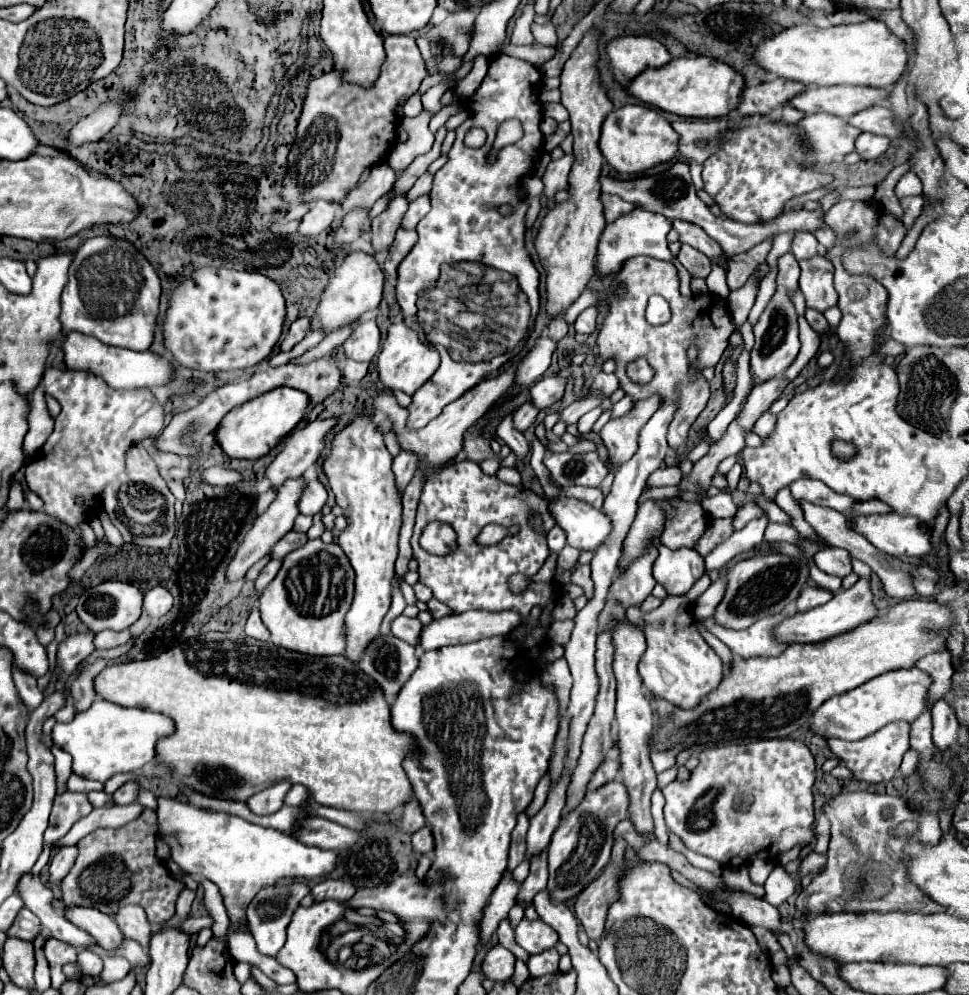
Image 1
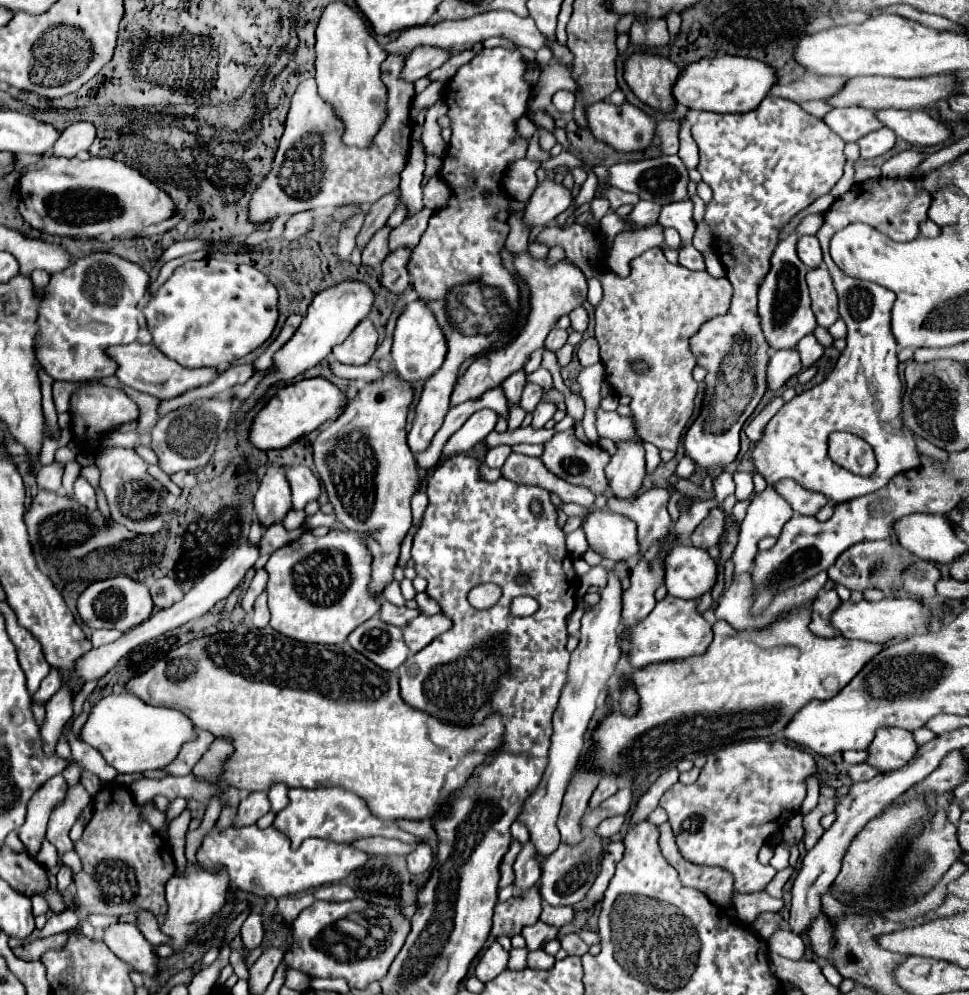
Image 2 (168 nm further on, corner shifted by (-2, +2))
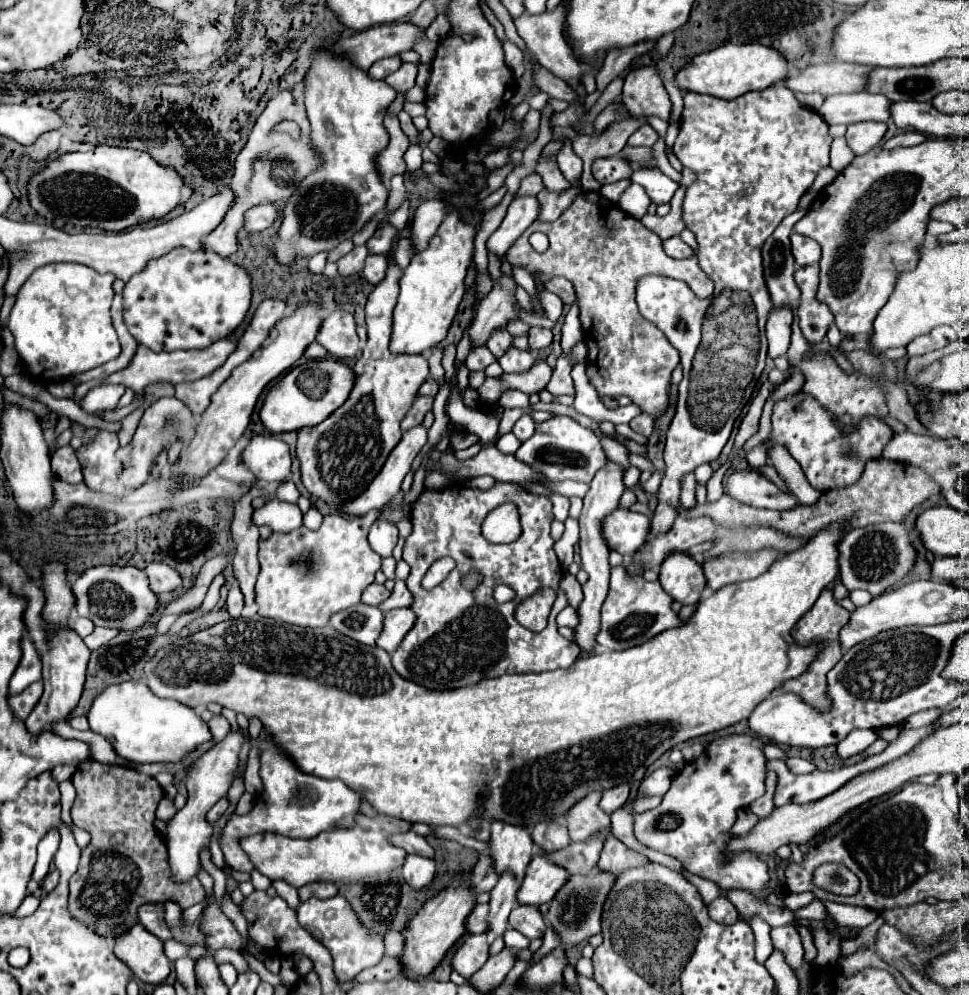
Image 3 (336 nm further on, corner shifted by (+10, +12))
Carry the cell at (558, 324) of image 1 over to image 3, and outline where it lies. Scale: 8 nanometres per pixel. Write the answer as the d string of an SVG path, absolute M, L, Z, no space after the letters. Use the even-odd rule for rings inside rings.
M532 326L528 332L528 342L530 342L532 350L540 350L552 342L552 332L546 328L540 328L540 326Z

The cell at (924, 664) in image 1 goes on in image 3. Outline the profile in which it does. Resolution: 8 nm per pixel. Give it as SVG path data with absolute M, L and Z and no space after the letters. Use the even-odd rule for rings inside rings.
M776 446L774 450L770 450L770 458L772 458L770 460L772 466L784 480L786 488L800 500L800 504L816 504L818 502L818 498L822 494L808 484L800 464L786 452L784 446Z

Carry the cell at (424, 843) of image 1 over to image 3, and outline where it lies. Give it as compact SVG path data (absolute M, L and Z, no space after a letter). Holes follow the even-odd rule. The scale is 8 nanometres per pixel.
M408 854L404 860L402 876L410 886L424 888L434 878L434 860L418 854Z

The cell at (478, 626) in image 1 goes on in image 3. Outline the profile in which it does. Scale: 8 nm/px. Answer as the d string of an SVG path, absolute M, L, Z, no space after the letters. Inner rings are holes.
M398 608L398 610L386 612L384 630L378 638L378 646L382 650L386 650L388 654L392 654L398 648L398 644L402 642L402 638L410 632L414 622L416 622L416 616L410 608Z

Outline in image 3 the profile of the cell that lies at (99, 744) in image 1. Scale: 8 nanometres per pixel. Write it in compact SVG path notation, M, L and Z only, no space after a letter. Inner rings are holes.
M142 680L124 682L120 686L108 686L108 690L102 690L94 698L86 718L90 730L108 738L120 758L136 764L176 762L194 746L212 738L206 722L202 722L192 708L176 700L154 696Z

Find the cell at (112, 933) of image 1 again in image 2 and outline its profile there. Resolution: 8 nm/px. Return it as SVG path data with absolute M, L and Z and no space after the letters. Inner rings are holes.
M114 924L110 928L106 928L106 934L104 934L104 944L120 958L124 960L126 964L132 966L132 970L140 972L140 974L148 974L152 978L158 976L158 956L152 948L152 944L142 936L142 932L138 930L136 924Z

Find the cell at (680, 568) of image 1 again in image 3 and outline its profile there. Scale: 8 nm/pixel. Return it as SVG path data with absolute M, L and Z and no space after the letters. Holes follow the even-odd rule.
M672 552L660 566L662 588L682 604L696 604L706 588L702 566L688 552Z

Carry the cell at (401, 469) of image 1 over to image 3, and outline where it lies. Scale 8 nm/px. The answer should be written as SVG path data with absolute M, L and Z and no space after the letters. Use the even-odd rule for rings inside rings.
M480 346L480 348L476 348L476 350L472 350L468 354L468 358L466 358L464 364L466 364L466 368L470 372L484 372L492 362L494 362L494 356L490 354L490 350L484 348L484 346Z

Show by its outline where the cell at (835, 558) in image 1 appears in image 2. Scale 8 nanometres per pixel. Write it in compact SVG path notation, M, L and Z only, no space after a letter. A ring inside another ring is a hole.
M886 538L886 540L856 544L848 548L848 552L842 552L838 560L832 564L832 568L828 568L828 578L836 584L846 586L848 590L864 592L866 588L878 588L884 594L890 594L902 576L902 568L904 568L904 562L898 546L890 538Z

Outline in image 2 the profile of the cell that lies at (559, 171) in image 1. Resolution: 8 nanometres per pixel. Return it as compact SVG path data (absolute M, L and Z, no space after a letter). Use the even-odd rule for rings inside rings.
M546 178L528 200L524 210L524 224L528 228L534 226L548 226L560 212L564 212L572 202L570 190L562 184Z

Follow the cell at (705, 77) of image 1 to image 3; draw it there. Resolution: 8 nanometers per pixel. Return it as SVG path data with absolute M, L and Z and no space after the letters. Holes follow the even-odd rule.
M724 44L716 50L710 50L708 54L698 54L692 58L680 74L676 74L678 88L682 92L700 92L710 94L714 98L732 100L752 90L762 90L764 86L772 86L774 82L784 80L788 74L788 62L774 50L766 48L762 44Z

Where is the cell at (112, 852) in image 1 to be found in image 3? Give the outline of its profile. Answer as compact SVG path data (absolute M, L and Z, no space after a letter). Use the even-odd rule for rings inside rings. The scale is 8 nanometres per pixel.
M88 758L78 766L76 774L72 776L72 784L76 788L72 820L78 828L84 828L92 836L90 844L82 850L76 874L70 878L68 910L74 918L88 924L94 932L98 932L100 936L106 936L108 942L112 942L116 934L126 932L130 926L138 922L136 910L142 904L174 900L182 908L190 908L204 900L204 888L198 878L186 884L174 884L170 880L166 844L164 844L164 838L160 840L160 834L154 826L154 820L156 820L154 812L158 802L164 798L164 790L152 776L134 772L128 766L108 766Z

